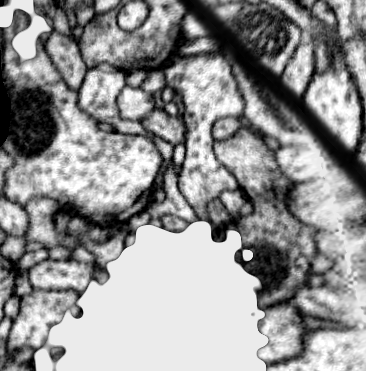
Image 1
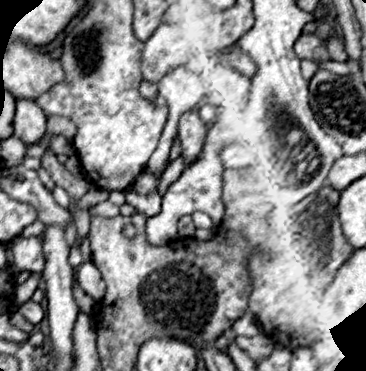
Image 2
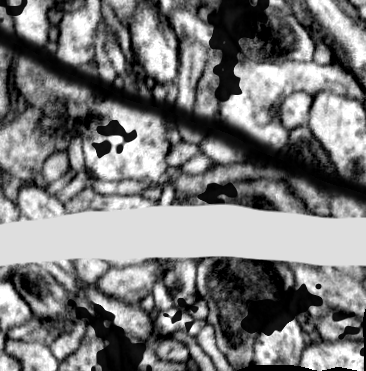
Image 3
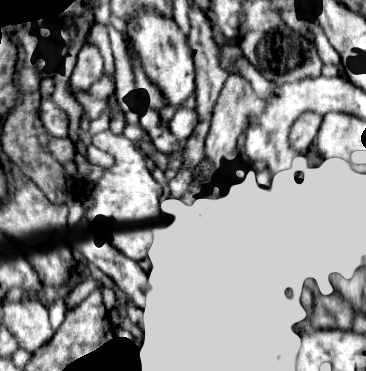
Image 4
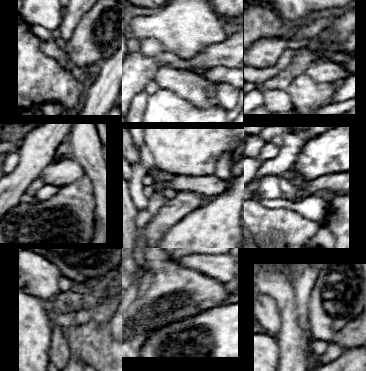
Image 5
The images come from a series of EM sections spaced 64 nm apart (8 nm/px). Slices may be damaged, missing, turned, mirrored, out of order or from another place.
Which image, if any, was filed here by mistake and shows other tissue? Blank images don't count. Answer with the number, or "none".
none

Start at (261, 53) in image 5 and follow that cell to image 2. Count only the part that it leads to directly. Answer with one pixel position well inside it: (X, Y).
(149, 8)

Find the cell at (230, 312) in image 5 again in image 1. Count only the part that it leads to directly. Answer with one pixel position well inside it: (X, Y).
(335, 111)

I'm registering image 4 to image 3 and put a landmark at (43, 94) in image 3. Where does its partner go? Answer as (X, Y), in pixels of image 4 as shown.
(30, 165)

